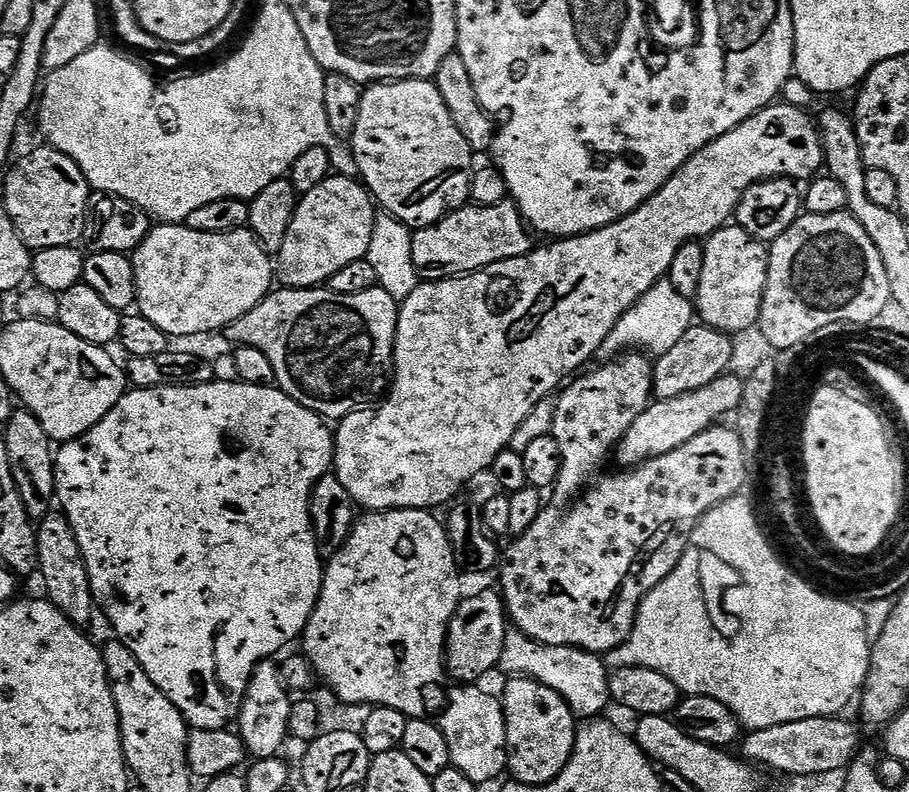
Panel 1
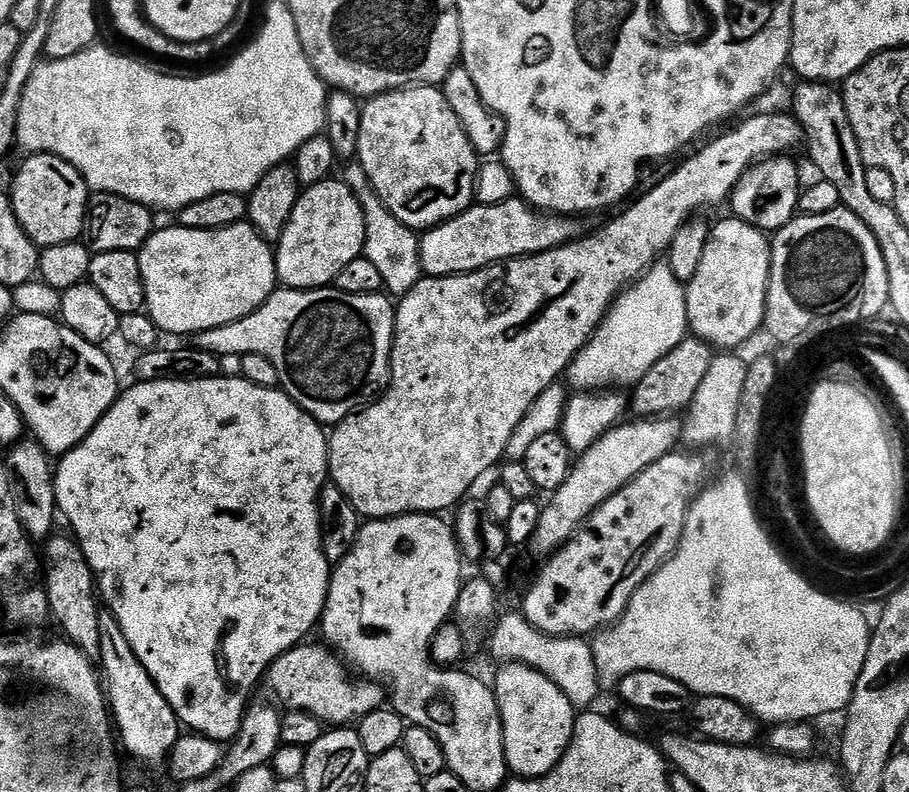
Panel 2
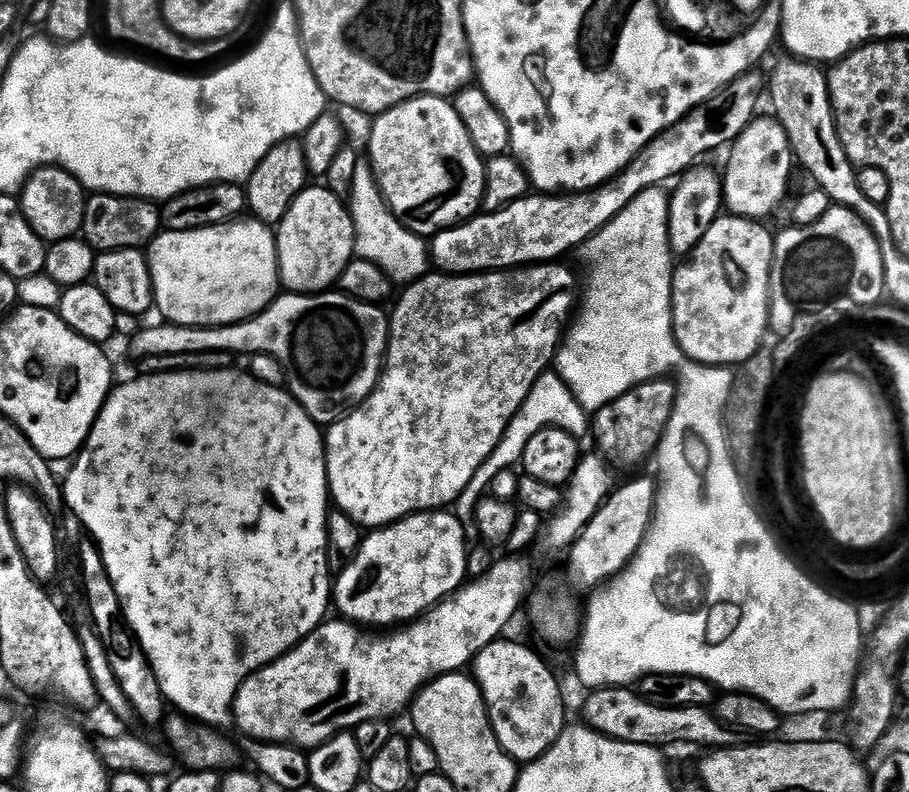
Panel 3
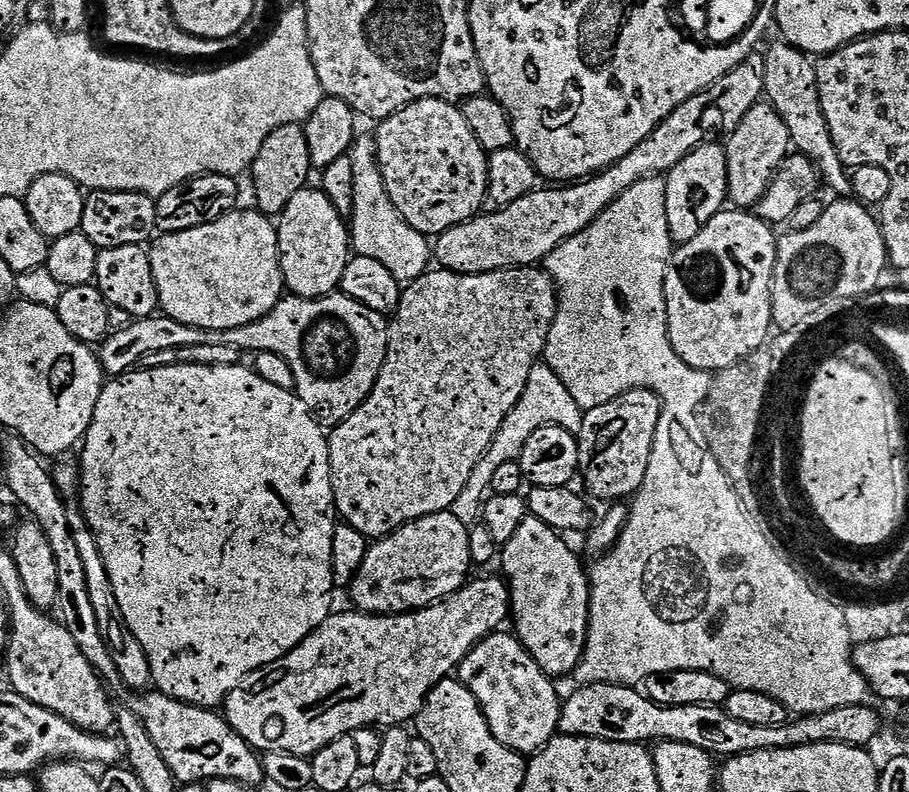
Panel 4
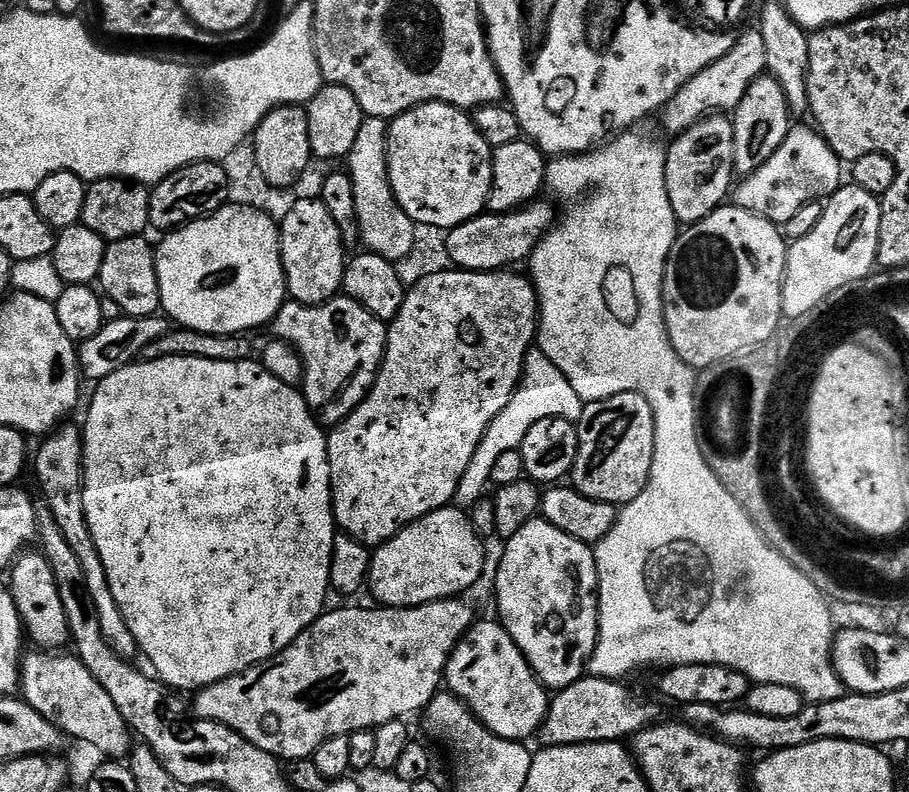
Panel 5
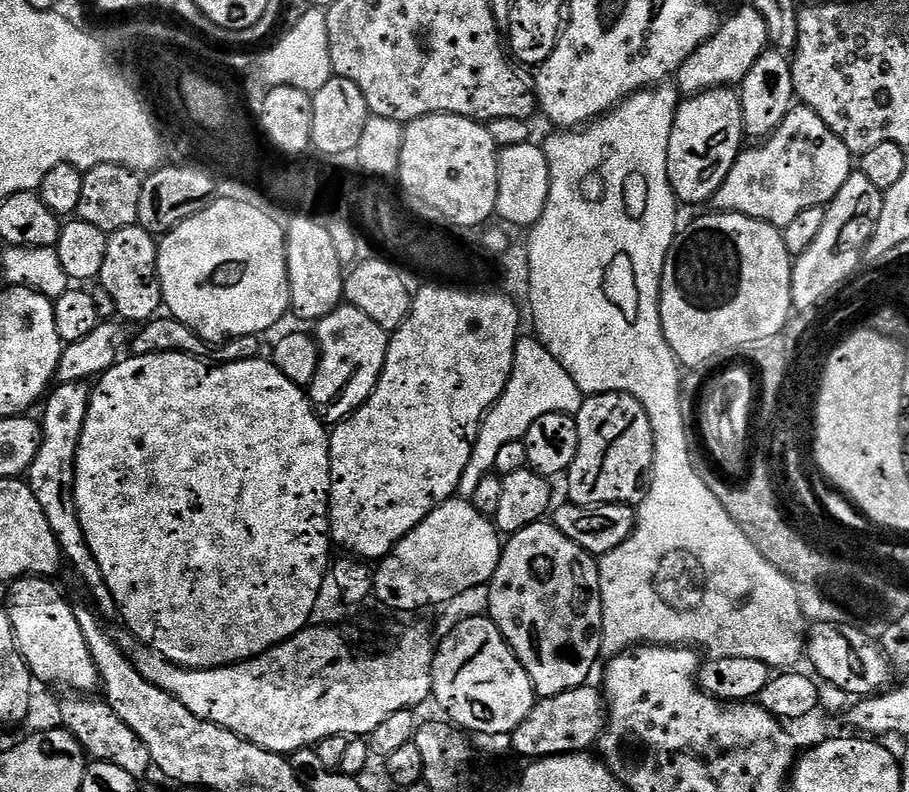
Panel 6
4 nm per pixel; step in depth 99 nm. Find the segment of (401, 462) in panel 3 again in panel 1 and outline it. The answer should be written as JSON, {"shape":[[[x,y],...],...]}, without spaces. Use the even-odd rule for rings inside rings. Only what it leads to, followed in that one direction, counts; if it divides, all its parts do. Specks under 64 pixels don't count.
{"shape":[[[773,102],[762,111],[755,112],[750,119],[742,122],[734,130],[712,140],[700,151],[695,152],[645,204],[641,204],[630,215],[607,224],[605,228],[598,228],[595,232],[583,232],[580,236],[560,238],[555,242],[545,243],[548,244],[545,248],[533,247],[532,251],[525,256],[494,262],[476,272],[457,274],[448,277],[447,280],[420,282],[413,293],[399,305],[400,317],[396,323],[396,346],[392,349],[392,360],[394,365],[396,364],[396,381],[392,384],[392,393],[389,394],[388,401],[381,408],[364,408],[361,412],[349,411],[348,415],[339,421],[334,432],[334,475],[338,478],[338,482],[342,482],[342,486],[346,486],[352,503],[368,512],[393,512],[395,508],[436,510],[439,504],[447,505],[455,501],[456,491],[467,482],[468,475],[479,466],[480,451],[491,446],[492,440],[488,436],[496,436],[500,446],[511,445],[508,443],[511,442],[516,428],[522,427],[524,419],[548,395],[551,397],[565,383],[564,375],[567,372],[579,373],[592,354],[603,347],[605,338],[620,320],[620,315],[627,308],[632,308],[649,289],[657,287],[663,281],[660,280],[663,276],[665,279],[669,275],[672,263],[681,248],[695,241],[692,240],[695,236],[700,236],[699,238],[711,236],[733,219],[736,203],[740,201],[740,196],[750,185],[760,180],[773,178],[787,178],[793,182],[801,182],[800,180],[804,179],[807,181],[825,167],[822,136],[813,117],[811,120],[808,114],[805,109],[795,108],[783,102]]]}

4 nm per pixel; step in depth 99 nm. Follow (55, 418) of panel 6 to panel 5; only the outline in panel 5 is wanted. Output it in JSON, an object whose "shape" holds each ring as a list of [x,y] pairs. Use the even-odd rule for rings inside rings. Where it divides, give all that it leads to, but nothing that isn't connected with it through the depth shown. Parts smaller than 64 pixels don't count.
{"shape":[[[61,426],[51,433],[43,441],[40,453],[36,456],[36,480],[40,483],[40,492],[44,495],[43,503],[52,512],[54,522],[62,530],[66,542],[70,542],[70,550],[78,556],[78,562],[82,564],[84,585],[94,604],[94,610],[98,614],[98,622],[102,626],[102,638],[106,638],[106,646],[114,650],[122,659],[131,661],[132,655],[137,655],[136,639],[123,620],[122,612],[114,600],[114,595],[108,589],[107,576],[103,570],[102,560],[98,550],[95,549],[94,539],[91,538],[87,528],[86,514],[83,512],[83,498],[81,496],[81,471],[84,462],[84,446],[82,432],[79,427],[68,428]]]}

